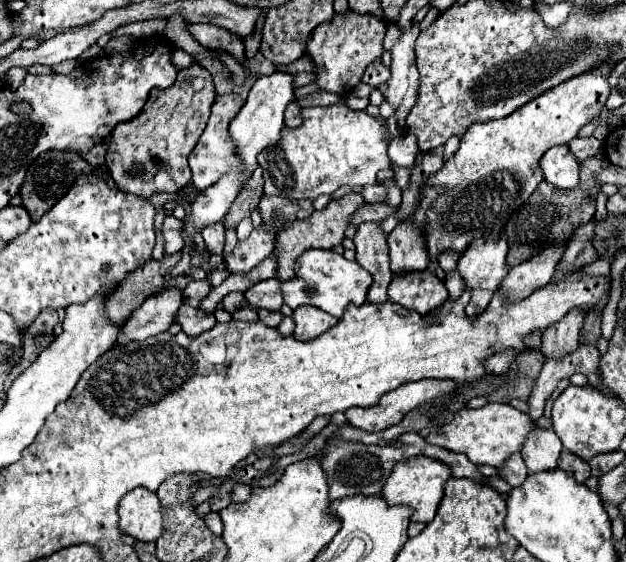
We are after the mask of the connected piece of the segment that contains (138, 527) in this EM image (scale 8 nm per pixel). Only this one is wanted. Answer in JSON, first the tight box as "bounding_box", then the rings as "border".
{"bounding_box":[120,487,162,541],"border":[[[136,487],[120,501],[120,531],[138,541],[156,541],[162,533],[162,509],[156,493]]]}

